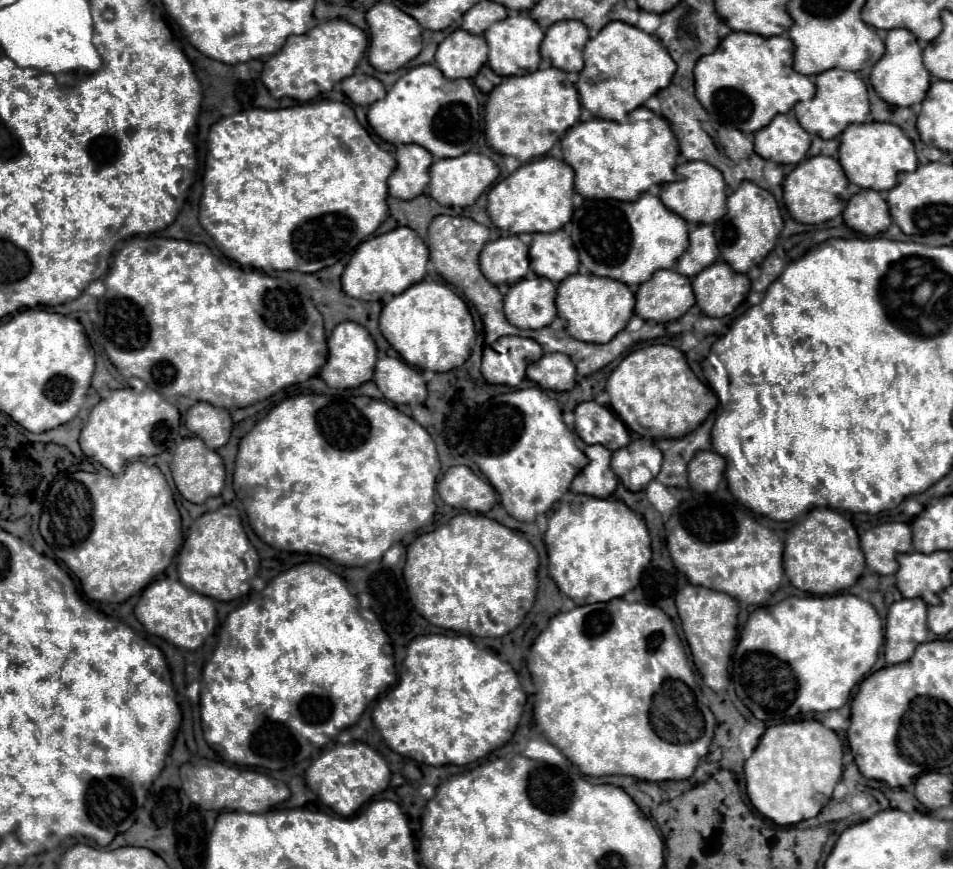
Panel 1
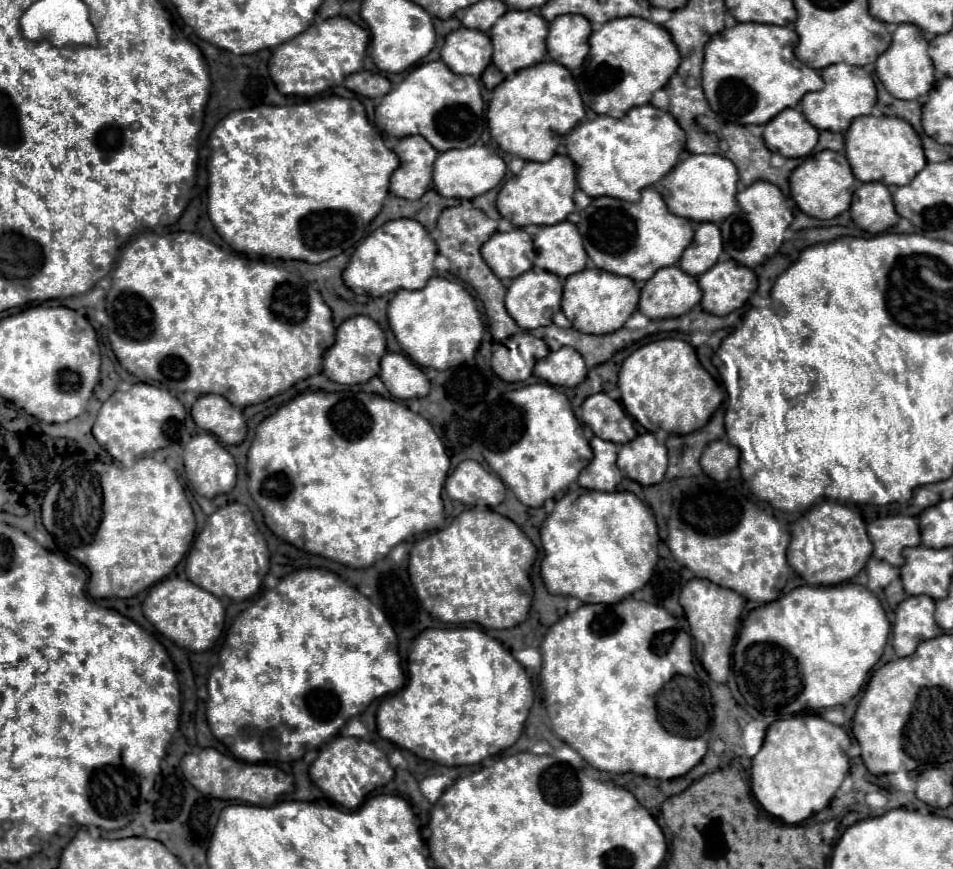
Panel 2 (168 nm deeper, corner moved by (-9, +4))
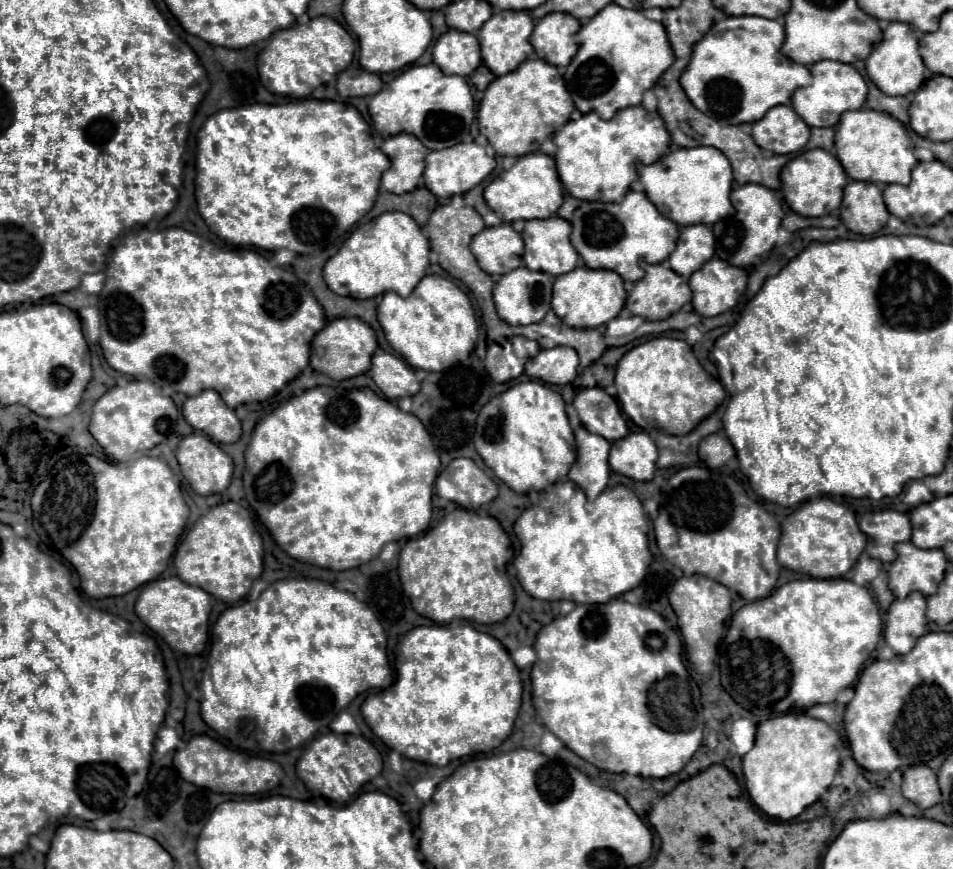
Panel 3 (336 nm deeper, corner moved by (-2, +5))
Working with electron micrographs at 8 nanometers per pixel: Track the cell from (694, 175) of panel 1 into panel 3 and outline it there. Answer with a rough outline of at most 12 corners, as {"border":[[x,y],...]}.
{"border":[[676,148],[640,182],[678,226],[732,216],[730,162]]}

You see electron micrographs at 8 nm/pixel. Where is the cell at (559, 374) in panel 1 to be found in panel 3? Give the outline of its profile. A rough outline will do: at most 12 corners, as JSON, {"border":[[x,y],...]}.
{"border":[[568,346],[540,350],[526,374],[546,384],[570,384],[578,354]]}

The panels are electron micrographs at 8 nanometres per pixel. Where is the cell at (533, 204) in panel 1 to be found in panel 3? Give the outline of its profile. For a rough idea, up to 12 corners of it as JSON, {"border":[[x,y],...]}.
{"border":[[520,156],[486,190],[504,222],[562,206],[554,158]]}

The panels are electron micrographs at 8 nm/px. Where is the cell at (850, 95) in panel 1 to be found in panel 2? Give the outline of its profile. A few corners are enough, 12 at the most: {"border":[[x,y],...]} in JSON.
{"border":[[825,67],[801,99],[813,127],[847,131],[877,99],[863,67]]}

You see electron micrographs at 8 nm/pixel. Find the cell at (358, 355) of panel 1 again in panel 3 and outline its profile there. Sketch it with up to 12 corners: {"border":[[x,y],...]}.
{"border":[[360,318],[312,340],[310,366],[332,380],[370,370],[378,348]]}

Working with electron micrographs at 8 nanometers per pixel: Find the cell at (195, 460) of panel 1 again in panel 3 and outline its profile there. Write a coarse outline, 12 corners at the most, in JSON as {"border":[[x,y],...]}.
{"border":[[190,434],[176,458],[192,490],[220,494],[232,458],[208,436]]}

